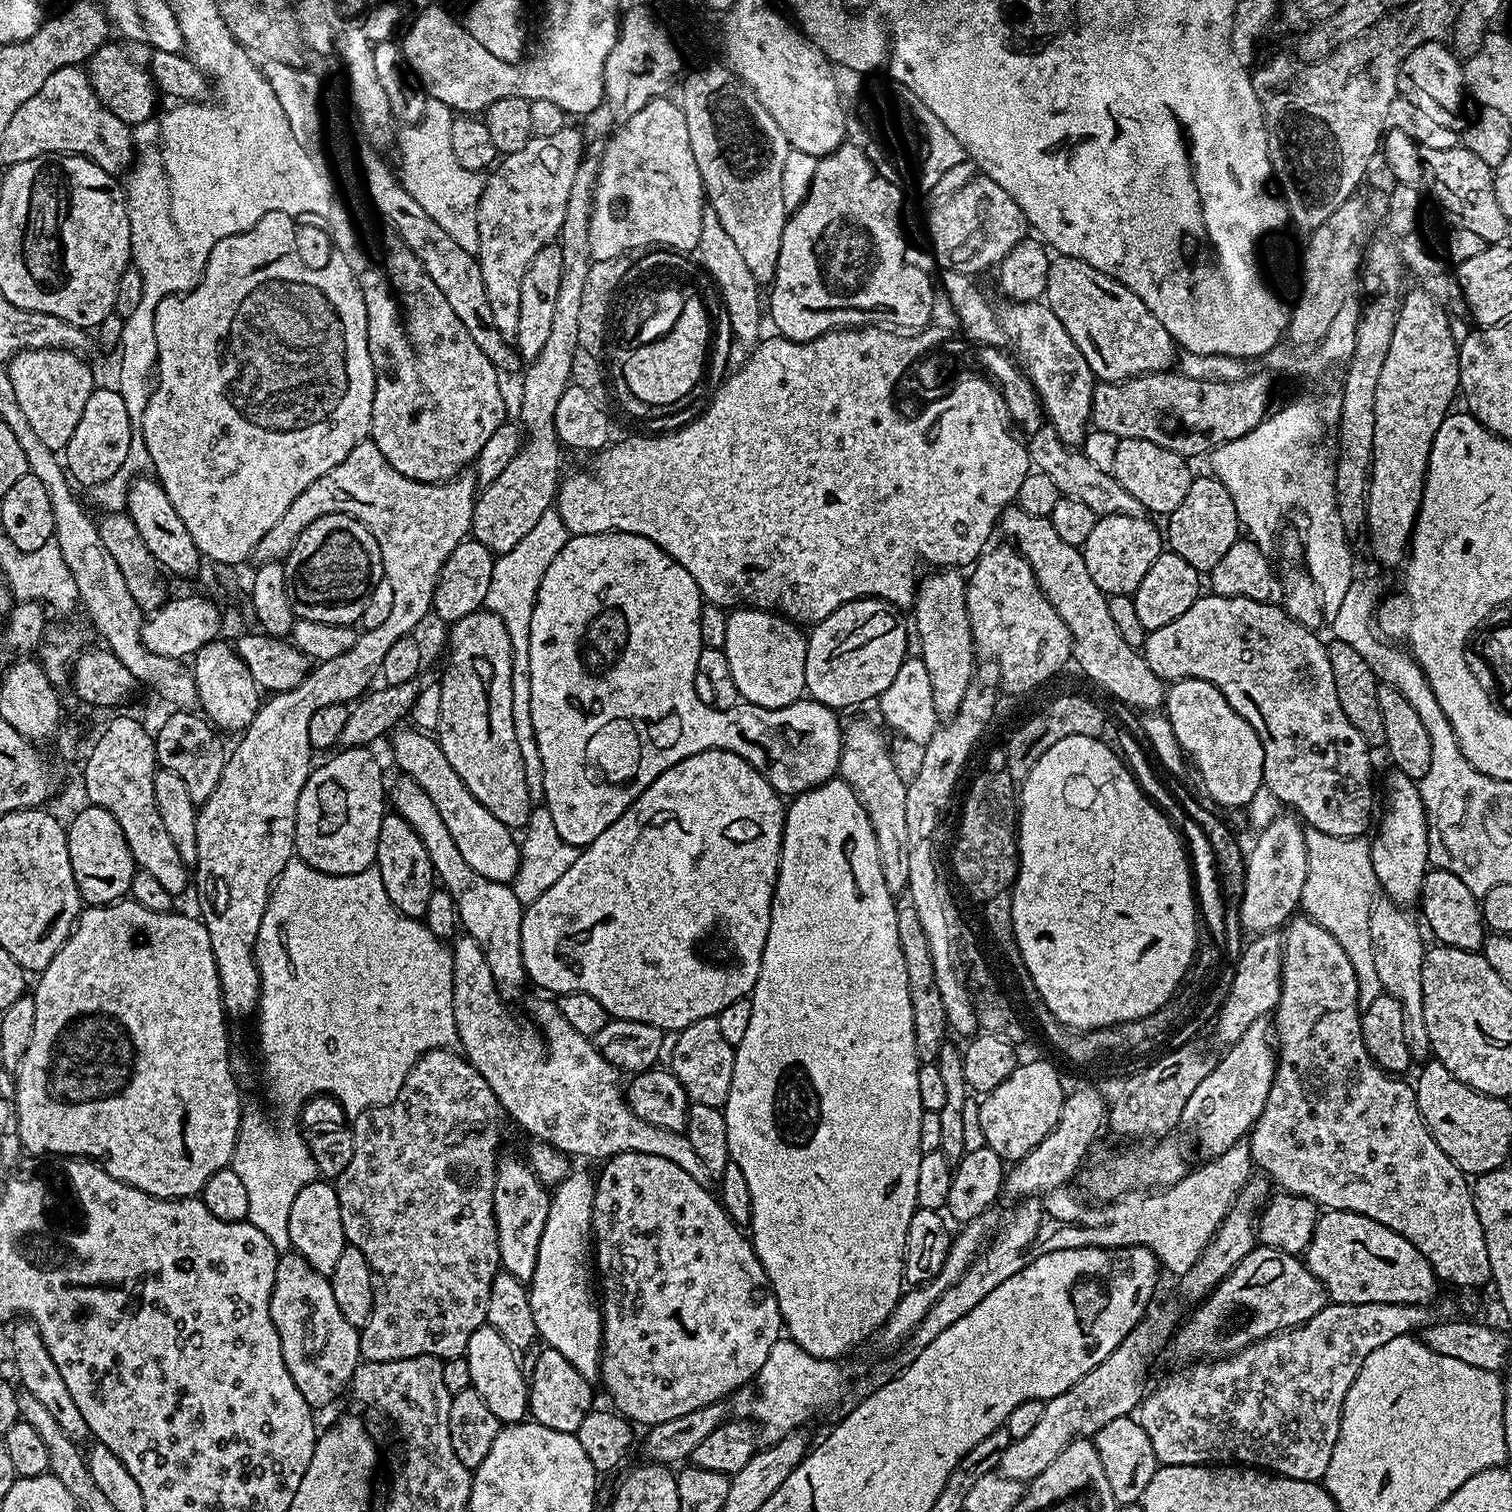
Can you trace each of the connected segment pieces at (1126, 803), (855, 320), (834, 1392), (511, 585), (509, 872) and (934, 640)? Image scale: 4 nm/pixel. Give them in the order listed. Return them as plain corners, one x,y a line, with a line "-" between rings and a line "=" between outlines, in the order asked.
1076,736
1063,738
1047,750
1030,770
1029,777
1026,778
1022,787
1018,792
1018,855
1020,857
1020,871
1016,873
1016,882
1011,889
1013,902
1013,932
1016,935
1018,950
1021,951
1021,957
1024,960
1024,966
1028,971
1030,978
1033,979
1035,995
1040,995
1040,1000
1044,1003
1043,1007
1047,1011
1052,1012
1054,1018
1060,1023
1064,1023
1066,1027
1073,1030
1091,1030
1112,1028
1116,1024
1130,1023
1132,1020
1144,1019
1147,1015
1154,1014
1160,1007
1166,1006
1169,999
1176,995
1176,991
1180,988
1184,975
1193,967
1196,959
1196,938
1195,924
1198,919
1198,901
1194,895
1194,877
1190,867
1190,857
1186,851
1186,845
1182,839
1181,833
1178,831
1177,825
1171,819
1160,813
1161,809
1149,799
1147,793
1140,788
1139,782
1133,776
1133,772
1123,759
1118,755
1116,748
1104,744
1096,736
=
845,142
840,144
830,154
819,157
814,170
812,185
808,191
808,197
801,202
799,208
785,219
782,230
782,246
778,250
778,266
770,285
770,291
766,296
766,312
772,315
772,324
777,333
801,344
807,340
818,338
824,332
830,332
845,326
872,326
877,322
887,322
892,326
899,326
904,330
919,330
929,327
932,320
932,288
934,292
934,257
927,247
916,237
912,224
908,221
908,212
904,209
905,193
898,186
891,184
886,178
882,178
876,172
876,167
866,158
866,154
860,149
859,143
=
790,1338
778,1339
774,1346
770,1346
770,1354
766,1354
762,1370
758,1370
755,1380
751,1381
752,1397
748,1400
747,1387
735,1392
735,1415
751,1417
762,1429
765,1441
780,1440
786,1434
803,1429
807,1420
814,1419
819,1412
826,1411
831,1404
843,1398
844,1376
840,1373
840,1366
835,1360
823,1360
806,1354
806,1350
=
554,508
542,514
537,525
521,539
513,550
501,553
491,570
490,587
484,599
485,609
498,614
506,627
511,646
511,705
513,707
514,734
517,735
518,750
521,751
522,766
526,773
527,789
534,804
544,798
542,786
542,758
538,754
537,739
534,738
534,724
530,713
530,621
533,617
533,603
537,598
538,586
546,569
566,544
570,533
561,516
=
400,726
391,733
392,756
396,759
399,771
403,775
409,776
422,790
426,790
426,795
430,797
430,802
438,809
438,814
442,817
442,823
446,825
446,830
450,830
450,838
454,838
454,846
458,846
458,851
462,853
462,858
482,878
502,882
511,885
516,872
520,869
520,845
513,829
507,828
458,778
458,770
446,762
446,754
442,754
439,739
433,738
429,733
420,731
415,726
=
956,568
929,572
932,573
916,585
914,636
920,639
918,657
926,664
934,710
939,719
945,721
956,713
958,706
962,706
962,698
974,682
972,663
977,663
978,657
972,646
972,631
966,610
965,577

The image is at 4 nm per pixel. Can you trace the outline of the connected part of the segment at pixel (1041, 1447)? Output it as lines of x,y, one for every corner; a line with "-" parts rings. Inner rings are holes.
1153,1307
1147,1314
1141,1316
1140,1321
1126,1334
1126,1338
1090,1374
1078,1378
1070,1390
1058,1394
1053,1400
1045,1403
1042,1418
1034,1426
1034,1431
1026,1434
1026,1438
1013,1440
1012,1444
1002,1454
1000,1471
1006,1478
1014,1478
1030,1482
1046,1470
1046,1466
1054,1463
1054,1458
1070,1446
1070,1442
1095,1437
1106,1422
1114,1422
1114,1418
1132,1416
1140,1407
1145,1395
1144,1383
1148,1380
1148,1371
1156,1360
1156,1355
1163,1348
1169,1347
1178,1327
1178,1319
1168,1308

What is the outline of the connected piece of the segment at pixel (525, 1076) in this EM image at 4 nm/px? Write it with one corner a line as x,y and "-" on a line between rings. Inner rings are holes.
467,934
455,937
451,945
452,961
454,962
454,1022
456,1023
456,1038
463,1055
486,1078
490,1090
496,1095
496,1101
505,1113
508,1112
529,1132
536,1136
537,1141
553,1144
555,1148
569,1157
585,1156
588,1160
607,1161
623,1152
641,1152
654,1154
658,1158
666,1158
674,1162
674,1166
682,1166
698,1186
711,1189
714,1177
706,1170
702,1158
694,1151
694,1146
684,1132
666,1130
662,1126
654,1126
632,1112
626,1099
626,1088
620,1079
622,1073
615,1068
596,1049
595,1043
589,1037
578,1034
566,1018
556,1009
555,1003
548,1002
537,1010
540,1028
544,1031
544,1040
532,1028
519,1028
514,1017
508,1013
509,1005
502,999
496,989
494,978
490,974
490,966
486,966
486,958

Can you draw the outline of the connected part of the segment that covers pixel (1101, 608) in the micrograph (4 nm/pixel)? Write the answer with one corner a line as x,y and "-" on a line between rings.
1018,506
1005,508
1000,516
998,532
1004,535
1005,541
1011,542
1016,551
1023,554
1026,562
1034,570
1036,584
1044,592
1044,596
1058,610
1062,622
1072,635
1072,651
1075,663
1080,663
1080,668
1100,688
1105,688
1116,700
1129,704
1132,708
1141,708
1141,713
1147,714
1163,709
1166,704
1166,684
1159,676
1153,674
1150,666
1145,662
1143,655
1137,649
1126,646
1122,634
1118,634
1113,620
1110,619
1110,606
1108,597
1098,586
1094,586
1094,578
1090,578
1090,570
1086,570
1083,551
1070,542
1065,542
1061,536
1054,531
1054,526
1046,516
1031,516
1022,511

